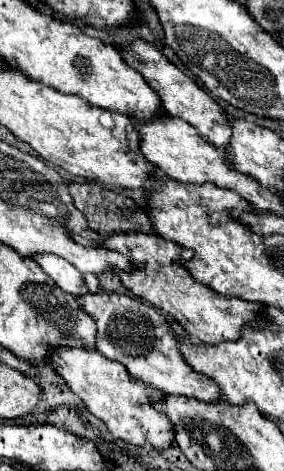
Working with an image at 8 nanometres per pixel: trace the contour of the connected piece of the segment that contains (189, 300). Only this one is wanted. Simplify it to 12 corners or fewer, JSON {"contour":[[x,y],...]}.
{"contour":[[156,234],[102,246],[136,264],[130,292],[204,344],[238,340],[262,304],[218,296],[180,260],[194,252]]}

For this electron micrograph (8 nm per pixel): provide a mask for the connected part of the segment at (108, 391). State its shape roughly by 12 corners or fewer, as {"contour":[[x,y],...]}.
{"contour":[[84,348],[48,362],[114,438],[158,452],[174,424],[166,394]]}

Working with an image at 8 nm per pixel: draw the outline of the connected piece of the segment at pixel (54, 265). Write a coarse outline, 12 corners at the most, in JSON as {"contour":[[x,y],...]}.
{"contour":[[54,254],[32,256],[72,296],[84,296],[82,272]]}

